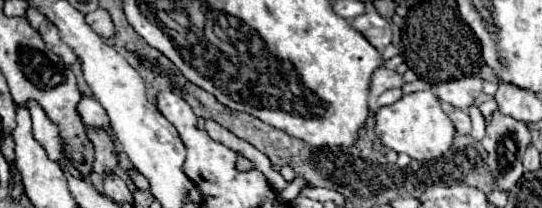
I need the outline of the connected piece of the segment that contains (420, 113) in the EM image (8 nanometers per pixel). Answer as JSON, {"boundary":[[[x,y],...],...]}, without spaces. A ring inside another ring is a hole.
{"boundary":[[[424,90],[404,94],[398,102],[378,108],[374,112],[374,134],[386,148],[398,154],[404,152],[414,160],[434,160],[450,150],[456,130],[444,114],[438,98],[430,90]]]}

